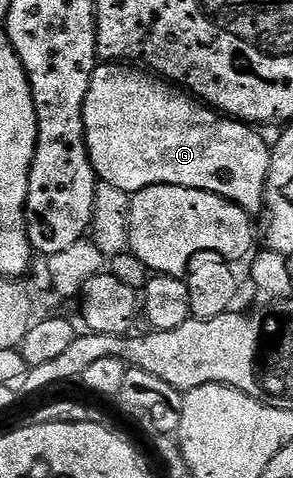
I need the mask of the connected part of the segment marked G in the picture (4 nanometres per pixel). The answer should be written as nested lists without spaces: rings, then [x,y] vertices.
[[[128,63],[97,64],[96,70],[92,72],[90,87],[86,91],[86,103],[84,104],[84,138],[88,144],[88,154],[92,160],[92,166],[96,172],[96,176],[103,184],[109,185],[110,187],[118,187],[123,193],[129,195],[142,191],[146,187],[154,187],[155,185],[177,185],[178,187],[190,187],[198,191],[210,191],[222,199],[233,201],[235,205],[242,207],[250,214],[263,214],[264,188],[266,187],[266,177],[270,171],[272,151],[269,142],[264,142],[256,133],[259,132],[253,126],[221,115],[217,110],[189,95],[183,88],[177,87],[161,79],[159,76],[145,71],[143,68],[133,67]]]

